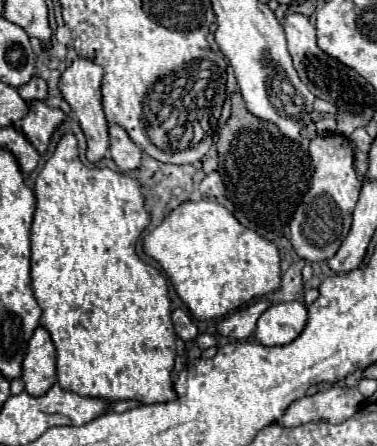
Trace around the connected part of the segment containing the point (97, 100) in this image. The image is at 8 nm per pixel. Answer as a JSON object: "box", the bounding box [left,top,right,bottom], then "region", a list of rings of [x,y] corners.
{"box":[60,59,110,163],"region":[[[76,59],[72,61],[72,65],[62,73],[60,77],[60,91],[62,97],[70,103],[74,117],[78,119],[86,141],[88,141],[88,161],[90,163],[98,163],[100,159],[104,159],[108,155],[110,149],[110,139],[108,139],[108,121],[104,117],[102,111],[102,93],[100,93],[100,85],[102,85],[102,77],[104,77],[104,69],[100,65],[96,65],[90,59]]]}

